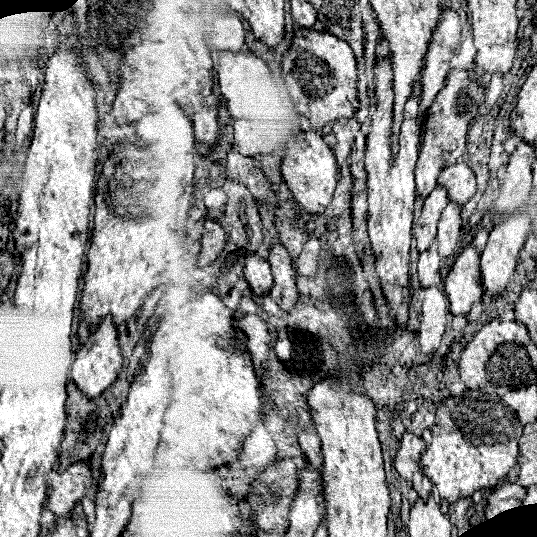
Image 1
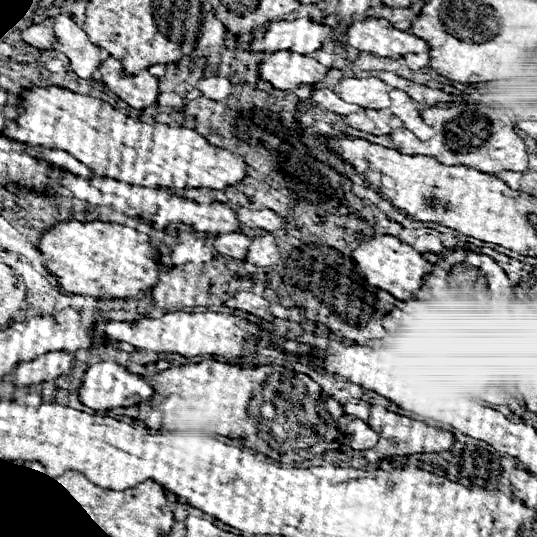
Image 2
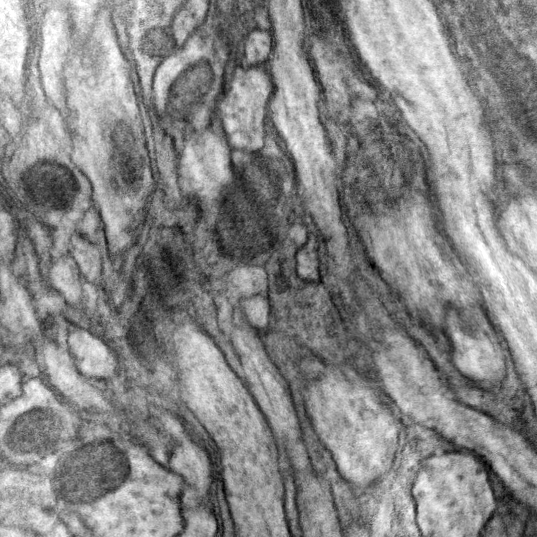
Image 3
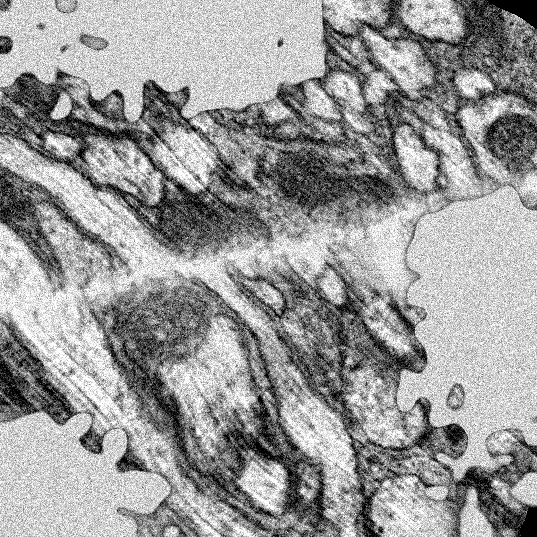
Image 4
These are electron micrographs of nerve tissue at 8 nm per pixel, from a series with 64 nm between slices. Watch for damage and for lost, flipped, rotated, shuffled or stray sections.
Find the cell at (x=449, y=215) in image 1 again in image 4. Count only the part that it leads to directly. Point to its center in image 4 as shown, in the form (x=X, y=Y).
(x=342, y=85)

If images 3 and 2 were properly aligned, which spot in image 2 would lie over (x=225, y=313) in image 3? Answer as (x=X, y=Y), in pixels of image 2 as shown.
(x=243, y=214)

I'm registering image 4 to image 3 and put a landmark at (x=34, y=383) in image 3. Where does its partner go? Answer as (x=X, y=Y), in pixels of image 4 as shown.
(x=463, y=115)

